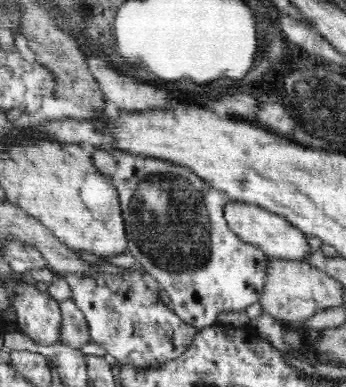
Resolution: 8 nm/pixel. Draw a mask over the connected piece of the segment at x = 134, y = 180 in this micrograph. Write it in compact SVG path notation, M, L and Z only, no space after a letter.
M93 150L92 162L100 174L112 178L118 190L127 251L134 256L138 266L162 285L170 298L170 308L184 323L196 327L199 332L215 325L219 313L245 311L252 303L258 303L266 279L267 255L230 230L225 219L225 208L232 201L228 194L208 185L186 166L126 150Z

